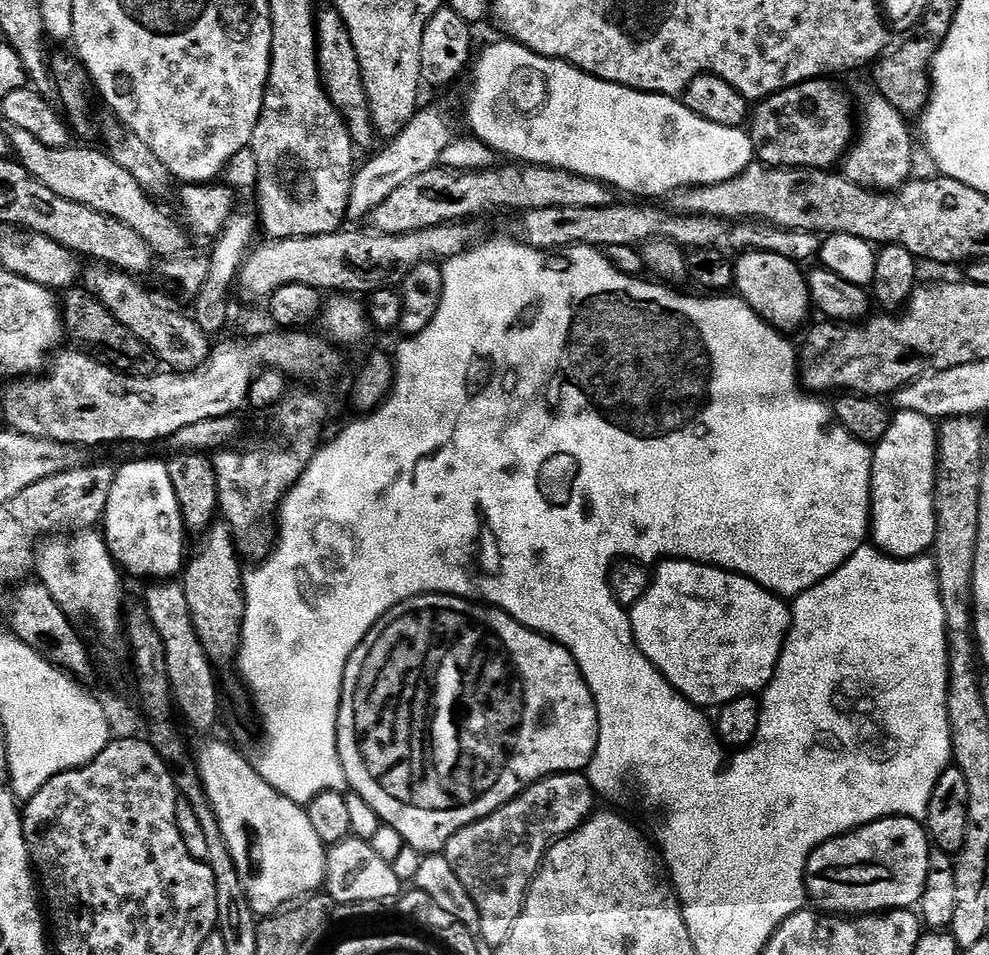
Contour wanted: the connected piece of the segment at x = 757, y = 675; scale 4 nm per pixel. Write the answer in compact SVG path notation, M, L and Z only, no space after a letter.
M671 559L659 561L655 568L654 575L651 577L648 588L642 594L642 598L630 609L632 637L635 638L636 645L640 648L640 653L671 682L673 688L680 695L686 697L697 706L705 706L704 704L719 706L721 704L729 704L729 702L739 696L763 693L772 680L776 663L784 649L784 640L788 636L788 627L792 624L792 614L789 605L780 596L769 592L750 578L740 576L738 573L728 572L726 569L709 567L707 564L694 564L691 560L676 560L673 563Z

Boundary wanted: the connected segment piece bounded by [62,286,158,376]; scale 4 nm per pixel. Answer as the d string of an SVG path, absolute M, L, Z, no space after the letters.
M73 286L63 289L62 319L67 339L72 339L76 343L73 345L79 351L93 356L116 372L124 372L128 376L150 376L157 371L158 361L152 349L141 340L130 339L126 326L122 326L122 322L118 322L118 318L114 318L114 314L110 314L110 310L106 310L103 302L93 296L87 287Z

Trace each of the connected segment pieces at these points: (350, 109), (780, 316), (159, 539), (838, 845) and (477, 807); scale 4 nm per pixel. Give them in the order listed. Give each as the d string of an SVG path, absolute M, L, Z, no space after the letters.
M331 6L317 11L314 16L316 22L316 65L320 75L320 85L330 102L339 111L341 118L348 128L352 143L357 149L366 150L378 140L378 133L373 126L372 111L369 108L369 99L366 98L366 86L362 82L362 66L358 66L358 53L354 50L354 42L350 42L350 32L342 22L338 10Z
M745 252L735 257L734 267L734 288L740 299L773 328L788 334L807 318L812 308L812 296L808 293L808 279L803 271L800 273L801 265L797 261L782 258L782 254Z
M134 460L117 469L114 485L110 488L110 497L107 499L104 511L102 535L111 550L112 559L127 575L129 573L138 578L146 578L145 580L162 582L177 577L183 571L186 563L186 552L184 556L186 529L165 461Z
M888 816L884 820L875 820L872 824L864 824L861 828L855 828L852 832L846 832L842 836L836 836L833 840L827 840L825 844L819 844L813 850L808 864L804 868L804 890L809 901L812 900L817 909L825 914L847 914L849 917L861 914L879 914L881 912L894 912L898 908L915 909L923 896L923 888L926 886L928 872L928 856L930 853L930 841L925 825L919 820L912 820L909 816Z
M433 594L430 596L415 596L398 606L394 606L370 629L366 634L366 638L362 638L362 642L356 647L354 654L350 654L348 664L344 668L344 681L342 682L340 709L338 710L338 726L336 727L336 741L338 742L340 765L348 779L349 789L357 792L362 798L366 798L366 802L370 802L370 806L379 814L381 821L387 827L389 824L404 839L403 843L407 847L418 850L421 854L433 854L443 853L448 847L448 840L458 830L462 830L467 824L473 824L476 820L481 820L483 816L489 816L492 812L496 812L502 805L509 804L515 796L520 796L532 784L537 784L538 781L545 780L547 776L555 776L562 772L583 773L587 769L588 763L592 761L592 755L598 744L599 729L596 703L592 698L592 692L589 690L579 666L576 665L576 659L561 644L557 644L555 640L548 639L547 636L541 636L538 632L530 631L526 626L519 624L513 616L508 616L498 608L485 606L480 602L463 600L460 596L437 596Z

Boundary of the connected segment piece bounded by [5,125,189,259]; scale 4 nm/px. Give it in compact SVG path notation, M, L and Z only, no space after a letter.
M9 125L5 132L11 151L19 164L22 164L35 180L50 187L59 197L70 198L71 201L88 205L99 213L125 222L126 226L130 226L150 246L153 255L161 259L172 259L187 251L189 237L185 229L162 213L155 205L157 203L145 194L138 182L105 151L75 146L43 146L34 134L12 125Z

